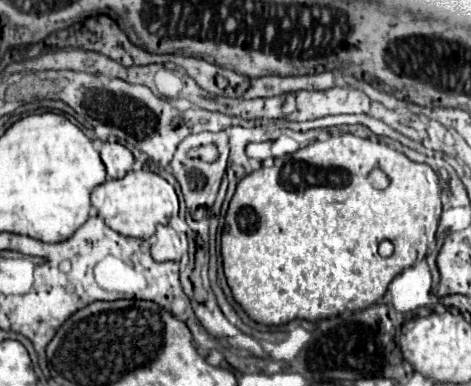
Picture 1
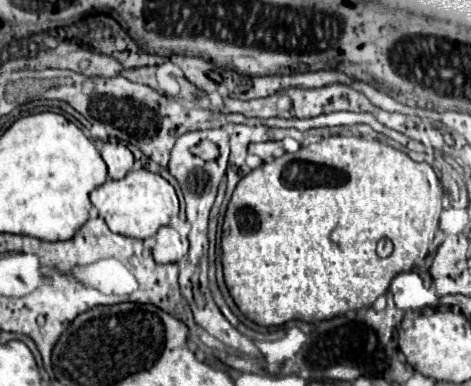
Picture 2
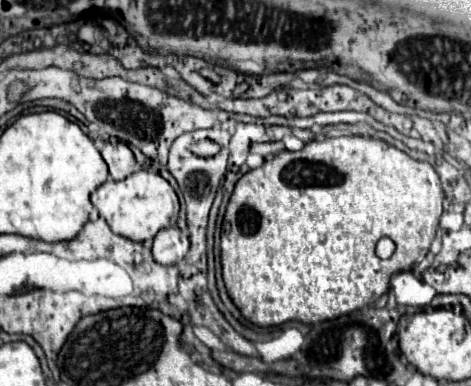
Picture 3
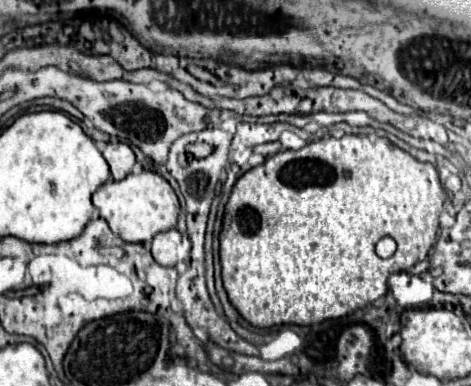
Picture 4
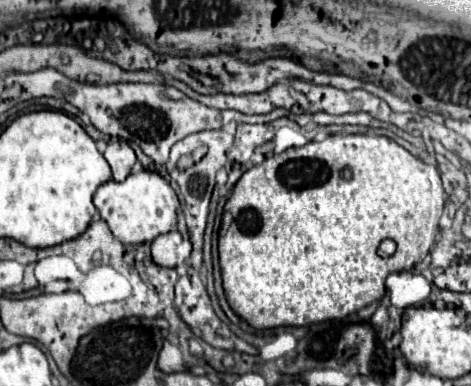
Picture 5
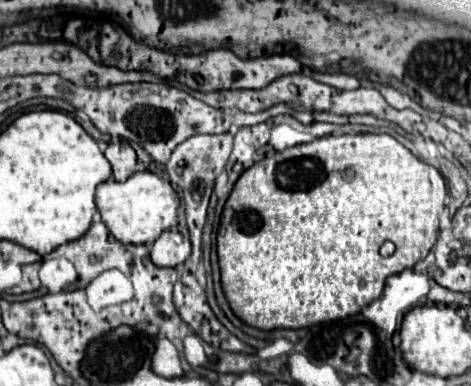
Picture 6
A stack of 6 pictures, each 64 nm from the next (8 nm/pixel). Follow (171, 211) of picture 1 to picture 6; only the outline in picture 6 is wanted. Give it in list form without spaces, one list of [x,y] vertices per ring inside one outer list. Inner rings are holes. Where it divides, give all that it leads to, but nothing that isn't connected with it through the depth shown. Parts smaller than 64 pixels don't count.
[[[136,172],[126,182],[116,182],[114,178],[102,182],[96,188],[96,206],[102,214],[102,222],[118,242],[150,246],[164,230],[178,224],[180,200],[168,180],[152,172]]]

